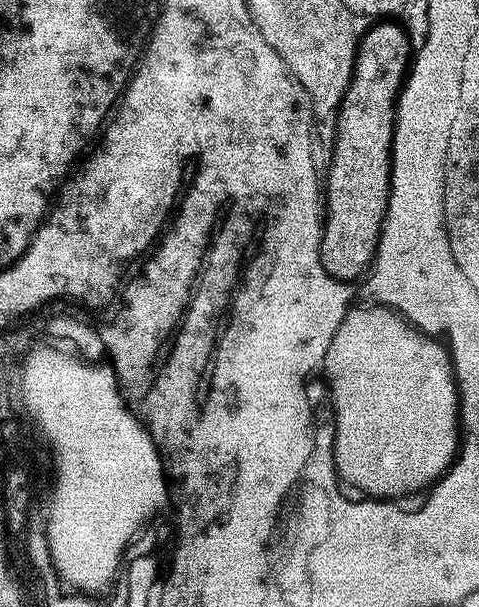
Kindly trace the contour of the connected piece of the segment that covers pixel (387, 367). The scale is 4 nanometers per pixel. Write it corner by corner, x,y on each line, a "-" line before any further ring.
371,306
372,308
349,307
324,355
322,373
328,379
328,392
332,395
332,412
336,415
336,433
330,443
330,455
334,465
336,479
341,485
353,488
353,493
370,500
381,500
387,504
407,506
410,510
424,504
424,497
429,488
435,488
452,466
458,455
458,445
462,439
462,394
456,389
456,369
454,361
448,357
448,349
439,339
424,335
423,331
410,326
408,320
401,318
400,313
388,306

